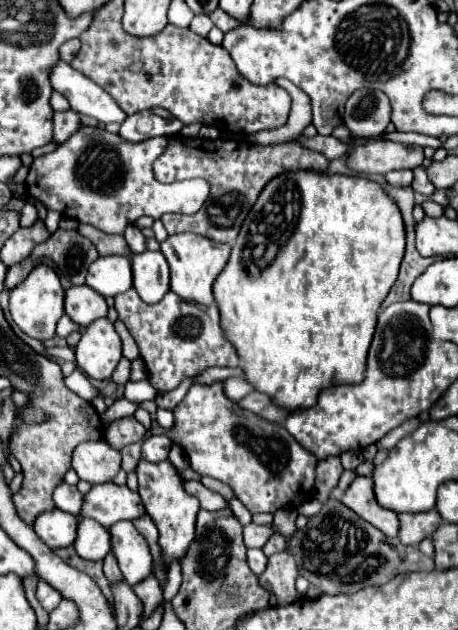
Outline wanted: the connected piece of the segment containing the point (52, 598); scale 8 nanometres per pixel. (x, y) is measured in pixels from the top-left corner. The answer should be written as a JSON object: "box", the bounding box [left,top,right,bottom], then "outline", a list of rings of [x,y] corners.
{"box":[35,581,61,611],"outline":[[[39,581],[39,583],[37,583],[35,595],[37,595],[37,601],[41,603],[41,607],[43,607],[45,611],[53,611],[53,609],[61,603],[61,595],[59,595],[53,587],[49,587],[45,581]]]}

